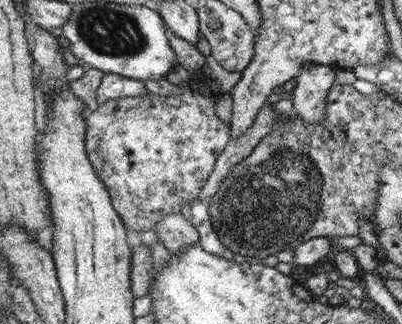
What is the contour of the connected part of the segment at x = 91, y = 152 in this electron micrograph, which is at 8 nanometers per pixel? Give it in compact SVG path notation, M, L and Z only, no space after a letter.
M198 71L193 75L190 83L181 87L180 95L164 97L152 93L150 96L115 98L100 103L85 120L88 123L85 147L89 158L131 232L154 230L167 214L180 213L184 202L192 204L198 200L200 188L214 170L216 158L231 140L230 127L217 117L214 103L222 93L204 96L200 88L208 80L202 79Z

